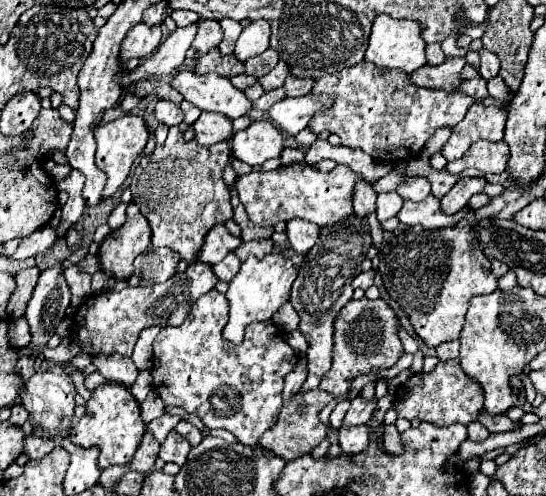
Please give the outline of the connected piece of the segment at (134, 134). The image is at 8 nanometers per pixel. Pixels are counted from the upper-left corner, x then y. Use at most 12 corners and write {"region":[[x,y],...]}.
{"region":[[126,114],[98,126],[96,166],[112,196],[142,154],[150,132]]}

